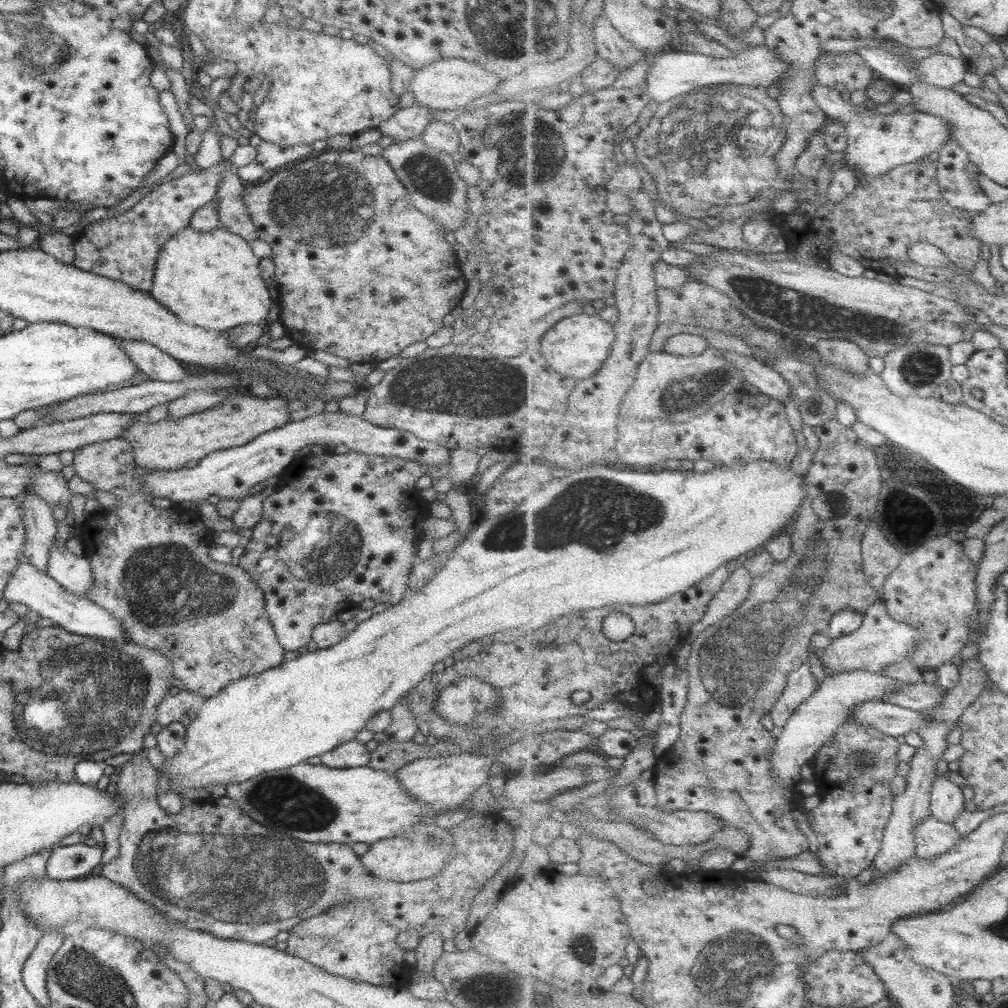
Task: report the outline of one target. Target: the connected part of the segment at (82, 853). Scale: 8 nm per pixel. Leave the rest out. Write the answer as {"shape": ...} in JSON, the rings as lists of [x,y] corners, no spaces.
{"shape":[[[85,843],[52,847],[45,864],[45,876],[49,880],[75,880],[97,872],[101,863],[101,844],[89,846]]]}

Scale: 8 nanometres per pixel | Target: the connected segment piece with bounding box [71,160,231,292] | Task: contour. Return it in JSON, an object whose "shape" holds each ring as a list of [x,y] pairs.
{"shape":[[[221,160],[215,166],[202,169],[199,173],[190,173],[189,171],[180,177],[152,188],[151,192],[147,192],[139,202],[133,204],[124,213],[104,217],[90,223],[85,229],[75,232],[75,235],[71,235],[74,242],[72,265],[85,272],[92,272],[111,280],[118,280],[135,290],[148,292],[152,285],[154,268],[160,248],[171,238],[171,235],[175,234],[178,230],[188,227],[191,215],[195,210],[215,198],[217,185],[220,181],[220,172],[225,169],[231,169],[228,160]]]}

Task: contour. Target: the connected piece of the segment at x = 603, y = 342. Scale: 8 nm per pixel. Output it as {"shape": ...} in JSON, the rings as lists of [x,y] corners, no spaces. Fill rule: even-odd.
{"shape":[[[579,313],[561,319],[542,338],[541,351],[545,359],[557,372],[569,378],[591,378],[606,363],[616,339],[613,323],[603,320],[599,314]]]}

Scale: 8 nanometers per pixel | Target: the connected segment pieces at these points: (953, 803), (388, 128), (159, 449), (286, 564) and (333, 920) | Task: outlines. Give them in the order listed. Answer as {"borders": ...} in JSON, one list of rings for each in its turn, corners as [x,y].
{"borders":[[[[947,775],[936,777],[931,797],[933,816],[946,823],[951,823],[965,811],[965,796],[958,784]]],[[[416,101],[411,107],[401,108],[385,122],[378,124],[376,130],[381,136],[388,136],[393,143],[419,137],[427,123],[430,122],[432,111]]],[[[239,395],[231,397],[231,400],[223,400],[204,412],[175,421],[167,416],[164,420],[149,424],[146,414],[141,414],[134,416],[135,422],[121,433],[121,438],[130,444],[137,467],[151,472],[180,470],[188,461],[200,460],[217,450],[243,446],[259,434],[285,426],[290,422],[287,404],[283,398],[269,396],[261,400]]],[[[349,451],[347,454],[309,454],[301,460],[295,458],[291,464],[279,476],[279,482],[275,485],[275,491],[271,495],[264,496],[262,502],[262,515],[259,523],[251,530],[251,539],[238,559],[237,566],[243,569],[249,578],[261,589],[263,593],[265,612],[272,624],[274,635],[278,645],[284,651],[291,652],[306,646],[310,641],[313,627],[319,623],[326,623],[331,616],[342,613],[363,600],[375,600],[375,604],[397,604],[407,594],[408,572],[415,559],[415,545],[413,540],[423,532],[423,525],[429,516],[428,502],[421,499],[415,488],[417,479],[428,475],[432,471],[431,466],[425,466],[415,460],[399,459],[391,456],[371,456]]],[[[363,904],[347,908],[337,906],[317,916],[300,921],[289,930],[284,952],[321,967],[331,976],[342,976],[352,981],[363,981],[375,986],[401,988],[401,961],[405,951],[395,945],[395,928],[382,923],[371,909]]]]}

